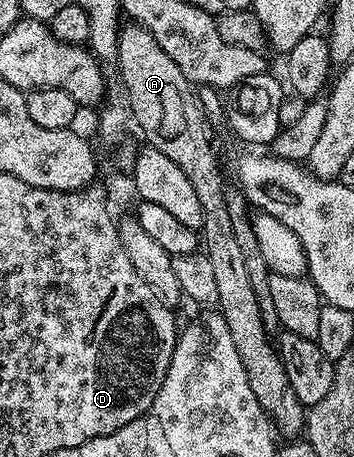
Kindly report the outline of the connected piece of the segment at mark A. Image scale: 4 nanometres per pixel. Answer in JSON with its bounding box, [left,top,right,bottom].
[114,22,306,436]

